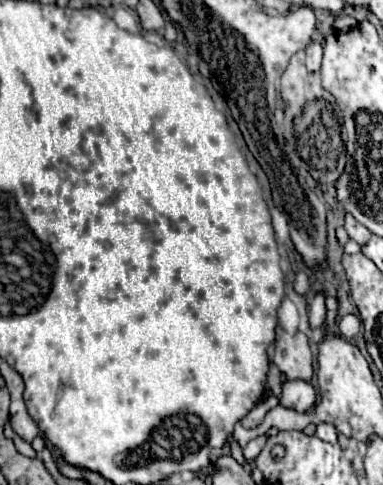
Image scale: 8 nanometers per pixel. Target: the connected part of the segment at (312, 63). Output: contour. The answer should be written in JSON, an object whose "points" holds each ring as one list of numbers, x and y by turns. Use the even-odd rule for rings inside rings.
{"points":[[312,41,306,47,306,67,310,71,318,71,320,69,320,61,322,61,322,43]]}

